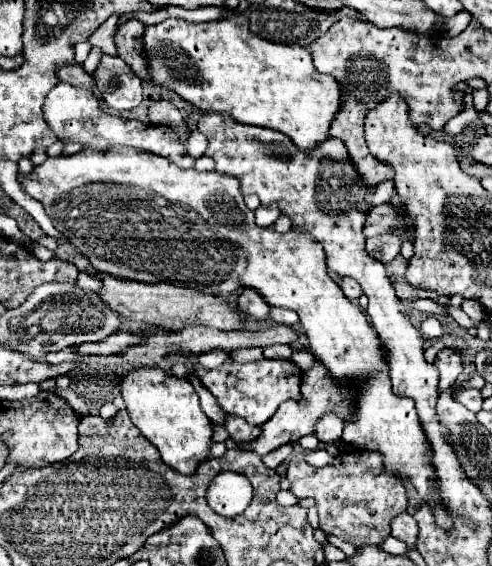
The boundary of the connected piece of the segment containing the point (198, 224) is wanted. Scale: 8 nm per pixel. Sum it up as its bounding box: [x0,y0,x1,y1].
[18,148,452,530]

